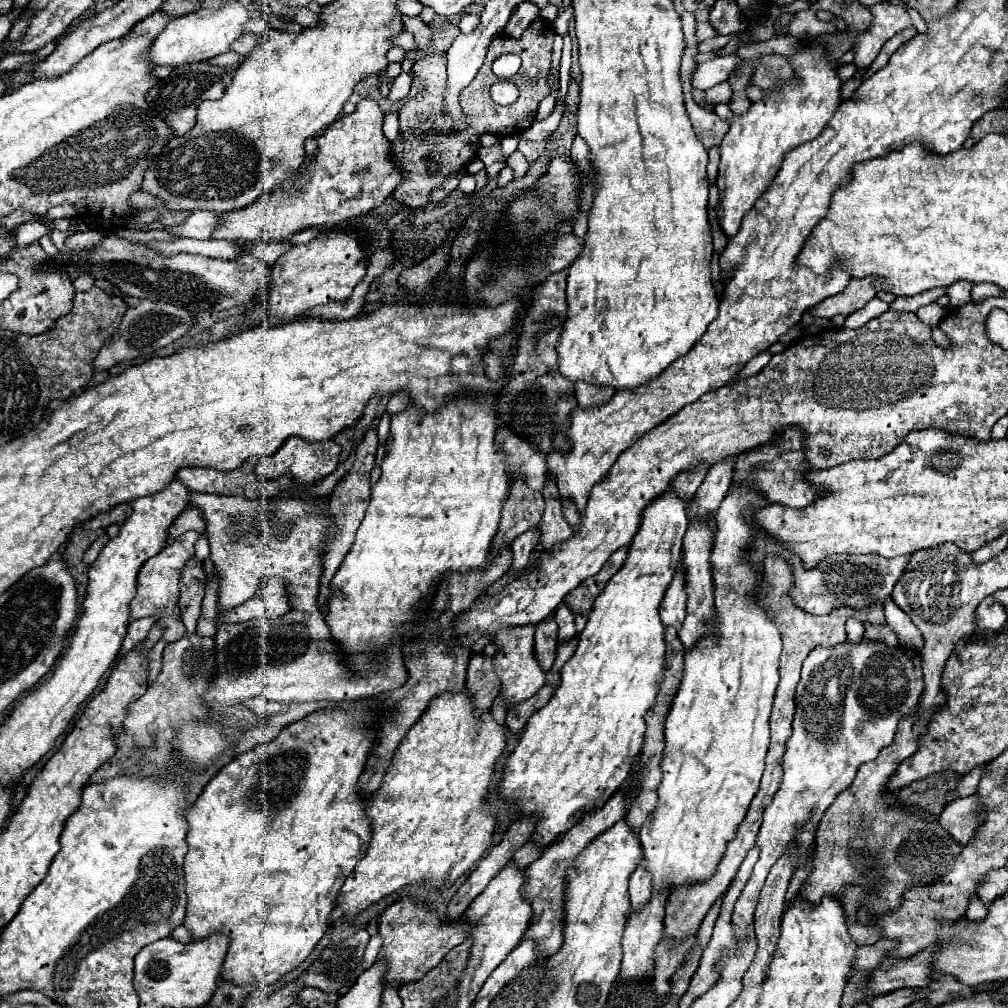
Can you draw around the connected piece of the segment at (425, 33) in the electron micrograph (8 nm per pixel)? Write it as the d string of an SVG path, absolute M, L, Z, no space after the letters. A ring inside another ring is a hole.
M407 16L403 18L403 24L405 24L405 30L415 36L415 48L425 48L427 42L431 40L429 26L421 18L407 18Z

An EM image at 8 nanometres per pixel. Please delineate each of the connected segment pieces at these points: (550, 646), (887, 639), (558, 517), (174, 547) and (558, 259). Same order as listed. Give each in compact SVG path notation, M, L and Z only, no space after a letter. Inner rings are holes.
M547 616L537 624L535 630L535 656L541 668L547 672L557 656L557 622L553 616Z
M865 620L865 636L867 636L867 638L873 638L873 640L881 640L881 642L885 642L885 644L899 644L893 628L891 628L887 622L875 626L875 624L871 624L871 622Z
M545 484L543 496L545 496L545 514L543 514L541 524L539 524L541 546L545 548L545 552L551 552L555 544L561 544L561 542L573 538L575 532L567 524L567 520L563 518L561 502L557 500L557 488L549 488Z
M189 530L185 532L181 538L177 538L175 542L167 544L157 556L149 558L139 576L137 576L137 596L133 598L133 604L129 604L131 608L131 620L137 620L137 618L145 618L145 616L161 616L159 622L165 626L165 632L163 632L163 638L167 642L175 642L179 640L183 634L185 634L185 626L179 622L179 582L181 582L181 574L183 574L183 568L187 566L187 562L195 556L195 542L199 540L199 532L195 530Z
M563 234L557 238L555 246L549 250L549 270L561 272L569 270L571 264L581 256L583 240L575 234Z

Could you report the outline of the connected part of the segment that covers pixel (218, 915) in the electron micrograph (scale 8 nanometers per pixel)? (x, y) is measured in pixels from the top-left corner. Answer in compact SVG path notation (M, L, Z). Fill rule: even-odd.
M357 698L357 700L345 700L341 706L335 708L325 708L317 710L281 730L281 734L267 744L261 744L257 748L251 748L249 752L243 752L235 756L229 764L225 764L203 788L195 804L187 812L189 820L189 832L187 832L187 844L189 852L185 856L185 888L187 888L187 916L185 916L185 926L191 930L195 940L201 940L213 932L227 934L231 938L229 952L223 962L223 978L233 982L233 984L259 984L259 986L269 986L277 982L283 974L289 970L297 968L315 948L315 944L323 938L327 926L329 926L329 916L331 910L335 908L337 894L345 882L345 878L353 872L355 864L365 856L371 840L371 820L365 814L367 800L357 792L357 780L363 772L363 766L369 758L369 748L373 748L375 740L375 714L377 714L377 702L375 698Z

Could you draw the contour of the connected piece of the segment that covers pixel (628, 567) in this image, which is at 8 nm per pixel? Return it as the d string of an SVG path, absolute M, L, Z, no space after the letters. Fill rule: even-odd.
M671 486L643 510L641 528L629 546L625 564L595 600L587 626L579 634L577 650L561 668L559 688L551 700L529 718L521 742L505 764L499 794L517 802L519 812L515 816L521 818L539 814L533 840L543 848L577 824L583 814L599 808L599 804L605 804L629 776L631 764L641 754L647 728L645 714L657 700L665 672L665 626L659 618L659 606L675 576L687 524L687 504L677 496L677 492L671 492Z

